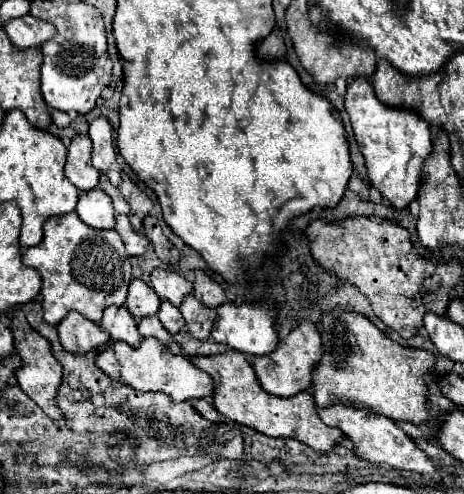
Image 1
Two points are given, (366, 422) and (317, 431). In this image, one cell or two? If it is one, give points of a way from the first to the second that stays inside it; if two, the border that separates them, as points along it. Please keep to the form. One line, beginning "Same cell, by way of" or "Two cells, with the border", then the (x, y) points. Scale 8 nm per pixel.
Two cells, with the border (316, 407), (319, 418), (321, 418), (321, 420), (327, 426), (332, 426), (341, 430), (341, 432), (344, 434), (344, 440)

